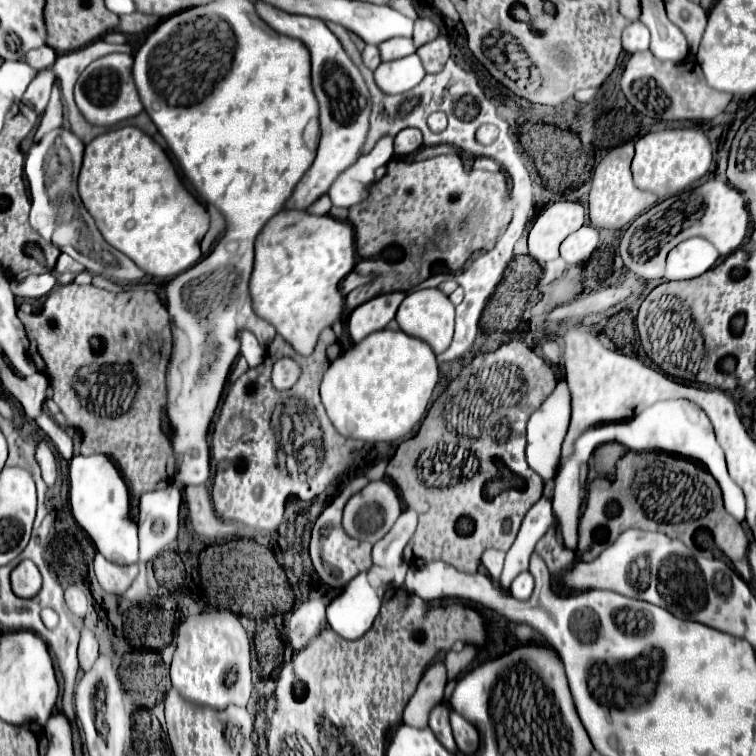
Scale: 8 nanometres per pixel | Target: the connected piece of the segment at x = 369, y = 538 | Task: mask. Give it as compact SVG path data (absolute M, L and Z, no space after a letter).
M386 479L370 481L360 493L350 497L350 501L346 503L342 527L350 537L374 545L376 541L380 541L390 531L390 527L396 523L400 513L402 513L402 503L400 503L400 497L398 497L394 485Z

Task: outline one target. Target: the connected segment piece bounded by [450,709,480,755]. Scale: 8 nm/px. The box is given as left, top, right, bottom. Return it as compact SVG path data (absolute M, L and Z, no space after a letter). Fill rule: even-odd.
M454 709L450 711L450 725L452 725L452 731L454 731L454 739L456 739L458 749L462 753L466 753L466 755L476 753L478 741L480 741L476 727L470 721L466 721L460 713L456 713Z

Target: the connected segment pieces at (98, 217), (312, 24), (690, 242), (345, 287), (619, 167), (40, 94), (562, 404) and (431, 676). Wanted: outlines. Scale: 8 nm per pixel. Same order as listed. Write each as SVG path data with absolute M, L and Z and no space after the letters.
M138 127L112 129L86 145L84 165L78 177L78 193L84 207L94 217L102 237L114 249L126 253L148 275L172 279L200 261L200 241L210 225L208 211L184 189L164 149Z
M256 1L258 15L278 33L300 39L312 57L312 87L318 99L319 123L322 129L318 145L318 155L312 167L306 171L302 181L296 185L290 203L284 209L308 209L318 197L328 193L332 183L350 169L360 157L370 129L370 113L372 113L372 99L366 87L366 81L360 69L352 63L336 35L324 25L322 19L312 19L306 15L290 15L286 11L274 9L262 1Z
M692 237L676 245L666 259L664 281L694 279L712 269L720 259L718 249L704 237Z
M352 271L352 273L342 281L342 287L340 287L340 289L342 289L344 295L348 295L352 289L356 289L358 285L362 285L362 283L366 283L366 281L368 281L368 277L362 277L362 275L358 275L358 273Z
M624 143L608 151L608 155L592 171L592 189L590 189L590 223L596 229L626 229L636 217L646 213L658 203L658 197L648 191L640 191L632 181L630 161L634 157L634 143Z
M52 69L40 71L40 73L32 79L32 83L28 85L22 103L28 105L28 107L32 107L38 115L44 113L46 103L48 103L48 99L50 99L50 91L52 91L54 81L56 81L56 75L54 75Z
M560 381L554 393L542 403L542 407L528 421L526 461L540 477L544 477L544 481L550 481L556 473L556 467L560 461L560 445L568 431L568 423L570 423L570 391L566 387L566 381Z
M436 661L426 669L416 693L408 701L404 709L404 723L420 729L428 727L428 713L442 701L444 685L446 685L446 665L444 661Z

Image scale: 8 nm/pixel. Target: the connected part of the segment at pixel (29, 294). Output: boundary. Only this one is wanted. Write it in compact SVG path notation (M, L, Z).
M52 273L28 275L22 281L18 281L18 279L10 281L12 293L22 299L40 299L40 297L48 295L54 289L54 285L56 285L56 277Z

